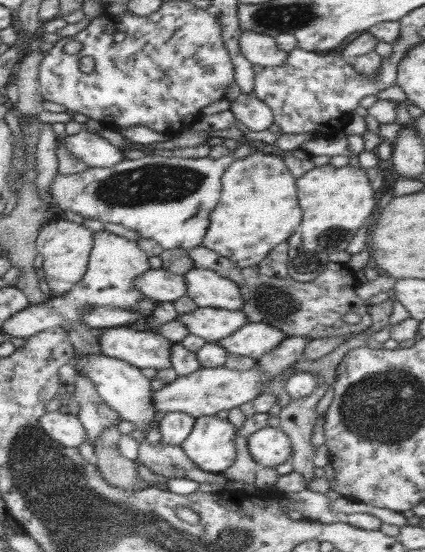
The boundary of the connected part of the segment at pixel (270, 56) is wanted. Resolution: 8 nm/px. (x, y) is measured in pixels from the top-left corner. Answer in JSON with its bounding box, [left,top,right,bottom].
[238,30,289,68]

